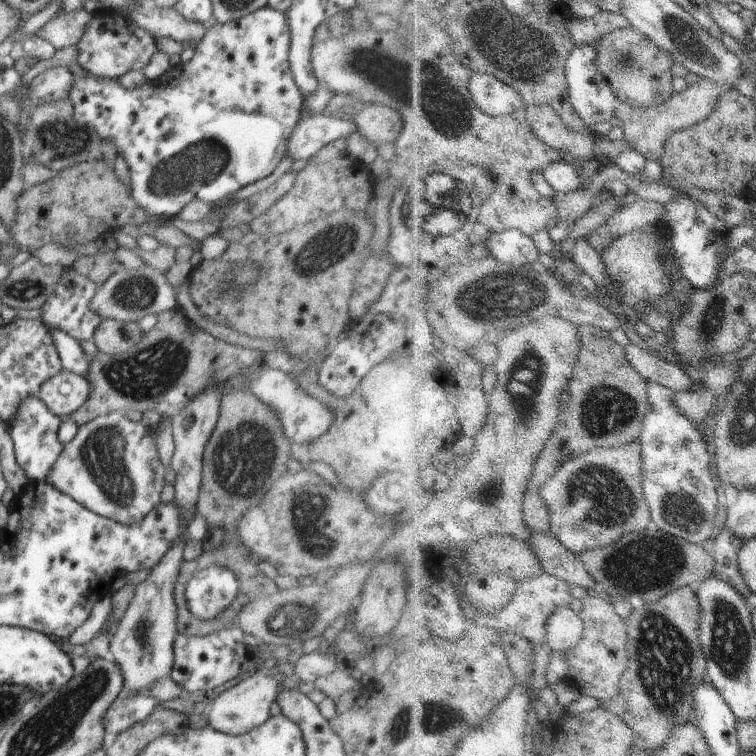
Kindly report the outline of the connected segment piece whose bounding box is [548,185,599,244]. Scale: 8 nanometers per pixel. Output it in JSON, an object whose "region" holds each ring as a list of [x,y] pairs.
{"region":[[[599,185],[592,186],[589,189],[573,191],[572,193],[558,192],[555,195],[554,202],[560,210],[560,216],[558,224],[552,230],[548,230],[554,244],[560,244],[566,240],[573,230],[576,220],[582,218],[593,208],[592,204],[596,200],[598,190]]]}

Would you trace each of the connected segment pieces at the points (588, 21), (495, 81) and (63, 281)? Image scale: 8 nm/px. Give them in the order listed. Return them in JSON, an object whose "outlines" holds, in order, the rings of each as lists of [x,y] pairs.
{"outlines":[[[[599,11],[592,17],[572,19],[566,22],[566,28],[572,34],[575,48],[594,46],[602,36],[611,34],[617,29],[624,30],[631,26],[629,19],[609,11]]],[[[476,71],[471,79],[471,94],[475,104],[488,115],[512,115],[525,106],[523,97],[507,83],[489,73]]],[[[64,268],[58,280],[55,292],[46,300],[42,306],[41,322],[48,329],[59,329],[78,343],[80,341],[92,340],[102,318],[96,315],[91,309],[92,298],[98,290],[98,286],[86,276],[76,273],[73,268]]]]}

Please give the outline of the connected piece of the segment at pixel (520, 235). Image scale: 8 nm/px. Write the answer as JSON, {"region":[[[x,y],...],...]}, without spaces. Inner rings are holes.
{"region":[[[514,228],[500,233],[489,232],[485,242],[490,254],[500,258],[507,264],[518,267],[532,265],[540,260],[540,248],[534,238],[521,229]]]}

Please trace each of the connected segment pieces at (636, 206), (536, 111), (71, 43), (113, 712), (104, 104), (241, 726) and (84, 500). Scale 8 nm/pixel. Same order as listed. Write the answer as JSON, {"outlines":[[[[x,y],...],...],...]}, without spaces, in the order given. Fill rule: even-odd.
{"outlines":[[[[638,198],[633,204],[616,212],[607,224],[596,230],[592,236],[589,236],[589,242],[603,256],[616,240],[630,234],[633,230],[649,223],[655,225],[662,222],[665,212],[664,204]]],[[[551,105],[527,106],[527,118],[535,134],[560,151],[569,151],[574,158],[589,159],[594,155],[594,137],[590,129],[577,131],[564,124],[563,117]]],[[[84,8],[68,15],[64,12],[42,26],[36,35],[48,41],[55,49],[75,47],[90,22],[91,15]]],[[[144,693],[136,696],[120,695],[103,719],[106,750],[113,744],[120,732],[143,722],[160,707],[161,703],[159,704],[153,697]]],[[[266,6],[252,12],[250,15],[244,15],[242,19],[236,21],[225,24],[212,21],[203,40],[194,46],[196,52],[194,52],[194,58],[190,62],[171,66],[169,70],[164,72],[162,77],[157,80],[147,80],[143,86],[128,89],[122,87],[118,79],[98,77],[92,74],[86,76],[86,78],[76,77],[69,91],[69,101],[75,113],[74,119],[80,125],[86,124],[94,128],[97,136],[102,141],[112,144],[128,165],[130,171],[130,196],[132,196],[137,206],[144,210],[144,215],[148,214],[148,218],[142,218],[141,220],[140,226],[144,230],[151,226],[167,223],[170,218],[176,218],[189,203],[194,201],[212,205],[220,202],[220,200],[228,199],[241,188],[270,176],[278,168],[280,160],[286,156],[290,134],[298,123],[301,107],[303,106],[301,91],[291,74],[289,64],[290,44],[291,31],[286,14]]],[[[262,666],[256,672],[251,671],[239,684],[222,692],[204,711],[208,718],[208,725],[213,730],[239,736],[251,732],[254,728],[259,728],[266,720],[269,720],[272,703],[277,700],[282,688],[282,677],[279,674],[272,677],[264,676],[261,669]]],[[[116,412],[98,416],[78,427],[78,434],[65,444],[47,479],[57,490],[103,518],[123,526],[140,525],[161,504],[160,494],[165,485],[165,468],[160,461],[155,438],[148,435],[149,428],[141,422],[132,422],[127,414]]]]}

